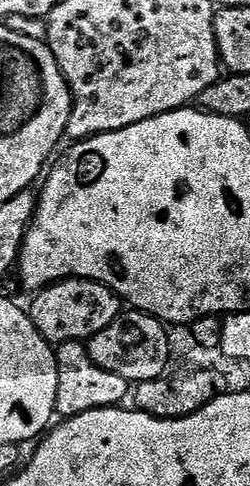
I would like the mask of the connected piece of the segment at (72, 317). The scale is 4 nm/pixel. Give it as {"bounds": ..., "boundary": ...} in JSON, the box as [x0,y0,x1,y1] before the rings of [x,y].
{"bounds":[28,280,123,346],"boundary":[[[59,280],[48,288],[40,289],[34,296],[37,297],[33,305],[28,305],[28,314],[41,337],[54,346],[72,340],[92,340],[95,334],[107,330],[107,326],[111,326],[111,322],[115,322],[115,318],[123,311],[121,297],[107,285],[94,280]]]}

